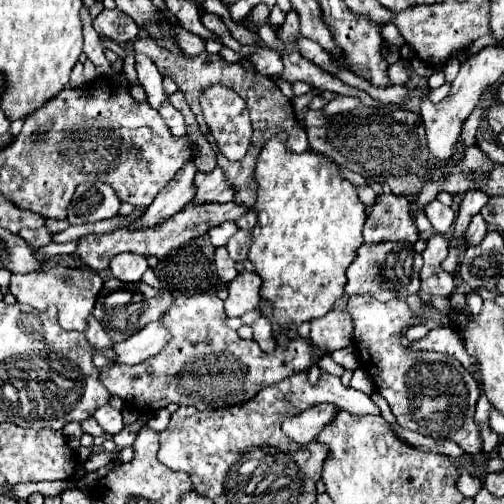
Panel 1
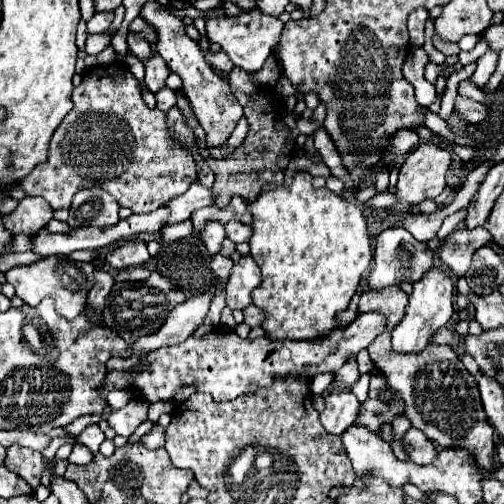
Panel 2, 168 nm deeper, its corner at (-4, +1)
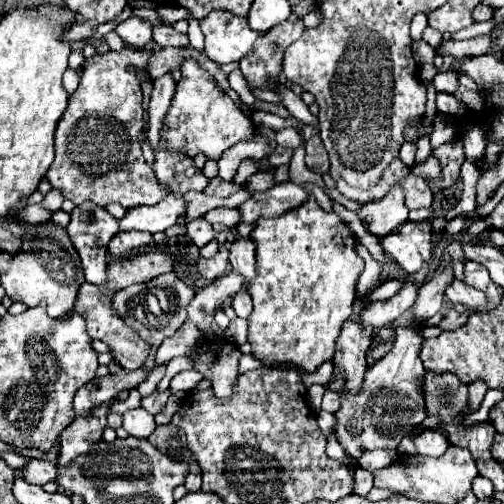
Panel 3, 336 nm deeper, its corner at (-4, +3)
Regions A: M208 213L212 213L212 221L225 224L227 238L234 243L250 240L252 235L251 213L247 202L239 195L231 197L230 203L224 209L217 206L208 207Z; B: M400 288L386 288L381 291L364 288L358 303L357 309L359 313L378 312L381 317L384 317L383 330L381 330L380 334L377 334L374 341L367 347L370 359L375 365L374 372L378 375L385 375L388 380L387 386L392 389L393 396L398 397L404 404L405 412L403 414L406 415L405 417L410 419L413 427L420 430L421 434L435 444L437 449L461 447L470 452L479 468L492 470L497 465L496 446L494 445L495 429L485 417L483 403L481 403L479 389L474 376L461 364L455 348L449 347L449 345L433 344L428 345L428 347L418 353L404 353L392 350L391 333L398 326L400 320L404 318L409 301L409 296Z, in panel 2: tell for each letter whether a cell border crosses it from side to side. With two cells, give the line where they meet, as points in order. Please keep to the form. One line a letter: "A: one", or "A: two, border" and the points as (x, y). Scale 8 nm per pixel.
A: two, border (224, 223), (234, 219), (250, 224)
B: one

